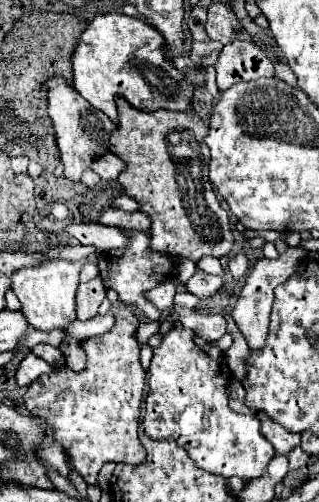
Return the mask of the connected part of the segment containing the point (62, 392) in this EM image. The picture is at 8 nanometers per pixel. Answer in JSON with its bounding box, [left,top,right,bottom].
[24,303,146,486]

